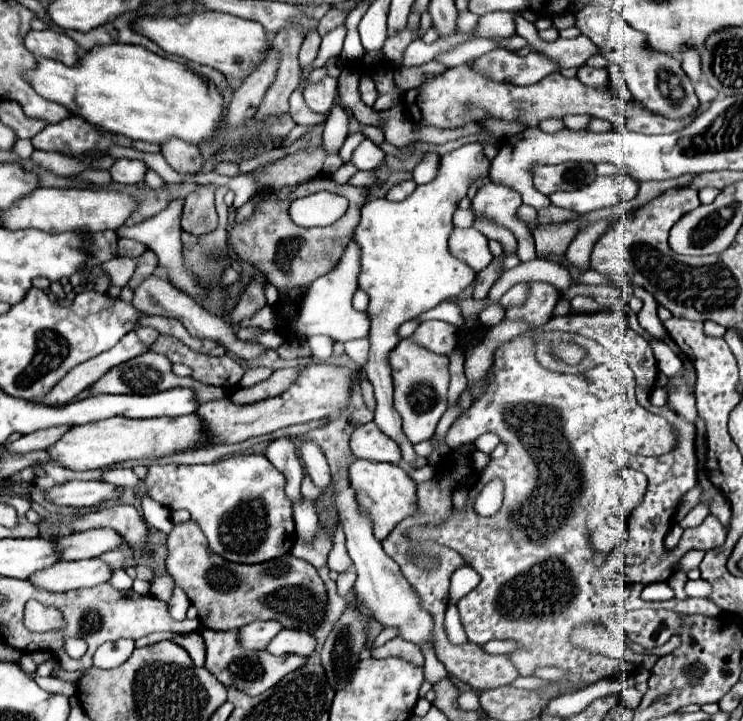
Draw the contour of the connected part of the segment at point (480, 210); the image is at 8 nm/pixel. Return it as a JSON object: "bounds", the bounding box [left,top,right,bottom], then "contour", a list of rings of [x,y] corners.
{"bounds":[471,183,537,263],"contour":[[[487,183],[473,197],[471,209],[473,209],[475,217],[485,217],[485,219],[509,229],[519,241],[517,255],[525,263],[525,261],[535,259],[537,255],[535,255],[533,235],[529,235],[526,224],[516,216],[516,210],[521,204],[520,195],[513,189],[499,187],[495,183]]]}

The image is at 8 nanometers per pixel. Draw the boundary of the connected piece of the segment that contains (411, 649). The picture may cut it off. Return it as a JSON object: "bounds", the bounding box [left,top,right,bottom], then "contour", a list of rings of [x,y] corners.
{"bounds":[377,637,423,665],"contour":[[[395,637],[391,641],[387,641],[383,647],[377,649],[377,659],[383,659],[383,657],[401,657],[413,665],[423,665],[423,653],[419,651],[417,645],[409,643],[409,641],[403,641],[401,637]]]}

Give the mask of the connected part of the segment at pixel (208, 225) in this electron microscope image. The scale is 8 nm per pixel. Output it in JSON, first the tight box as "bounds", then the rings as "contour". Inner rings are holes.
{"bounds":[181,183,217,235],"contour":[[[209,183],[209,185],[197,187],[193,193],[187,195],[183,217],[181,217],[183,231],[191,235],[201,235],[217,227],[213,193],[215,193],[215,185]]]}

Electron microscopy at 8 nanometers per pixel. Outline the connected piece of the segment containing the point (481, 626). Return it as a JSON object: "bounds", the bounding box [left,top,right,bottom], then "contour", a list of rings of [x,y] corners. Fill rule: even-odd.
{"bounds":[409,311,725,685],"contour":[[[605,311],[603,313],[589,313],[589,315],[569,313],[569,315],[553,317],[549,321],[549,328],[544,329],[543,331],[565,330],[565,333],[575,333],[599,343],[603,347],[603,349],[599,349],[599,367],[595,367],[587,373],[581,373],[581,375],[561,375],[561,373],[553,373],[553,371],[543,369],[535,361],[531,339],[511,339],[511,341],[503,343],[495,351],[495,359],[493,359],[495,379],[493,379],[493,383],[489,385],[487,393],[481,399],[477,399],[451,425],[451,429],[445,435],[445,441],[451,448],[460,447],[463,444],[473,443],[480,436],[473,435],[473,429],[485,429],[485,431],[493,431],[501,437],[501,441],[507,445],[507,453],[503,459],[491,461],[491,465],[487,465],[485,471],[481,473],[481,477],[478,477],[473,489],[469,491],[467,513],[455,513],[453,511],[449,521],[443,523],[441,527],[435,527],[435,529],[415,527],[409,531],[409,537],[411,539],[433,539],[441,545],[451,547],[453,551],[461,553],[465,563],[475,567],[477,573],[481,575],[481,583],[473,591],[469,591],[463,599],[459,599],[459,603],[457,603],[463,629],[465,629],[471,643],[483,645],[491,639],[513,639],[521,645],[519,651],[509,655],[509,659],[513,661],[515,667],[521,667],[521,669],[529,667],[531,671],[535,671],[537,667],[559,667],[559,669],[569,671],[569,677],[567,677],[569,681],[591,685],[599,679],[613,677],[621,663],[617,659],[579,649],[571,643],[571,639],[569,639],[571,631],[575,627],[583,625],[585,621],[597,621],[611,635],[617,635],[617,632],[619,635],[620,629],[622,629],[622,635],[629,641],[631,639],[625,635],[629,623],[624,622],[624,610],[671,609],[673,613],[679,613],[679,615],[701,613],[701,615],[711,615],[711,617],[717,617],[721,613],[719,607],[711,601],[673,597],[673,599],[663,602],[646,602],[641,599],[641,592],[648,584],[668,582],[671,575],[679,569],[679,559],[687,551],[691,551],[691,549],[709,551],[709,549],[717,547],[717,543],[725,543],[725,529],[719,523],[719,519],[709,513],[699,527],[683,531],[677,547],[673,547],[673,549],[663,547],[665,535],[673,524],[674,512],[676,513],[680,499],[691,487],[697,485],[697,443],[695,443],[697,431],[695,431],[693,423],[683,419],[673,409],[653,407],[649,403],[649,393],[653,391],[653,387],[657,383],[657,373],[659,373],[657,361],[653,357],[649,343],[643,337],[639,337],[635,331],[631,331],[631,327],[627,325],[623,315],[605,313]],[[643,413],[665,415],[665,419],[669,423],[673,423],[673,427],[679,431],[679,445],[673,453],[663,455],[663,457],[659,457],[661,455],[653,457],[653,455],[629,453],[625,449],[625,443],[627,443],[625,441],[625,423],[627,421],[631,423],[633,417],[643,415]],[[493,479],[501,479],[505,485],[503,505],[493,517],[481,517],[473,511],[473,503],[477,499],[477,491]],[[649,483],[663,485],[659,489],[665,489],[665,519],[661,519],[661,525],[659,523],[647,523],[655,517],[635,517],[635,509],[640,504]],[[595,509],[611,511],[615,515],[627,517],[629,534],[627,531],[625,539],[609,555],[599,555],[589,547],[587,519],[589,519],[589,513]],[[609,583],[631,585],[635,589],[633,591],[635,599],[633,599],[631,607],[633,605],[635,607],[633,609],[619,609],[617,613],[613,613],[613,607],[609,607],[609,597],[607,597]],[[587,657],[591,657],[591,671],[573,669],[573,667],[585,667]]]}

